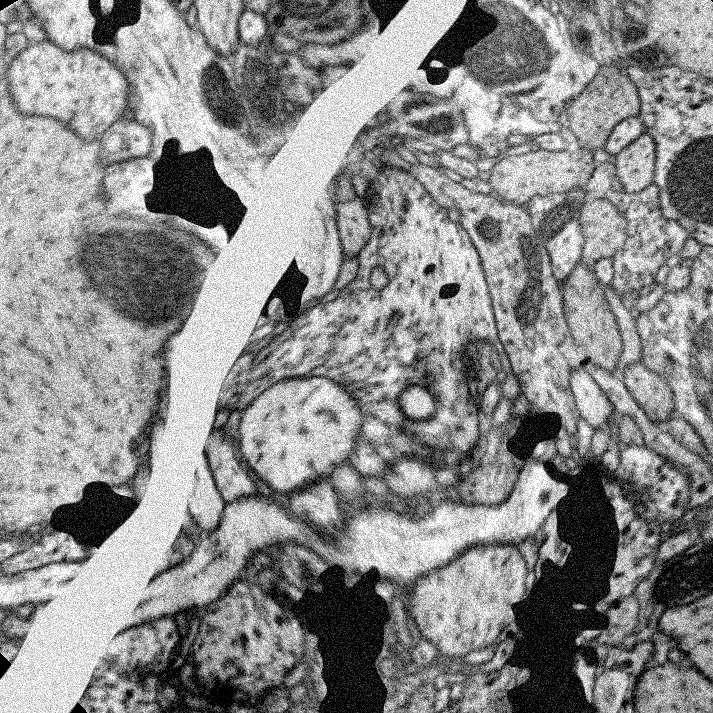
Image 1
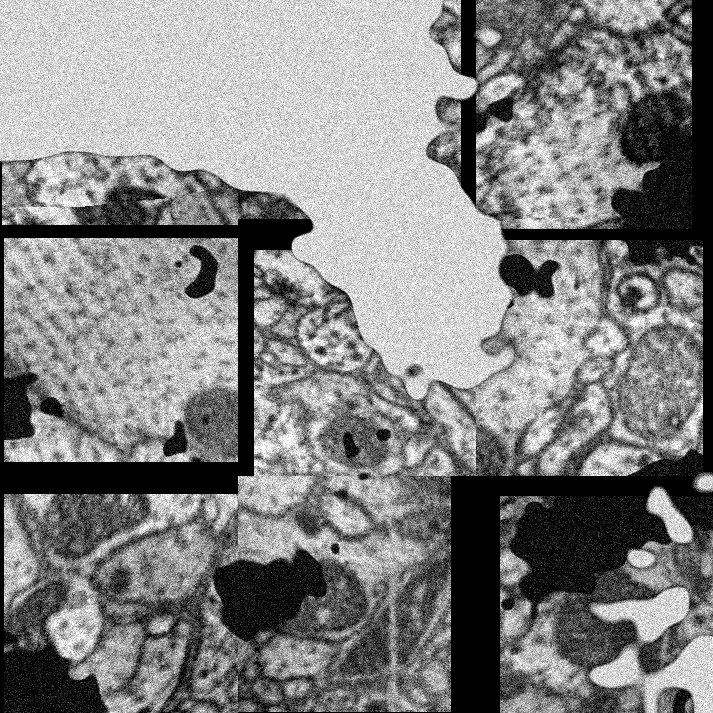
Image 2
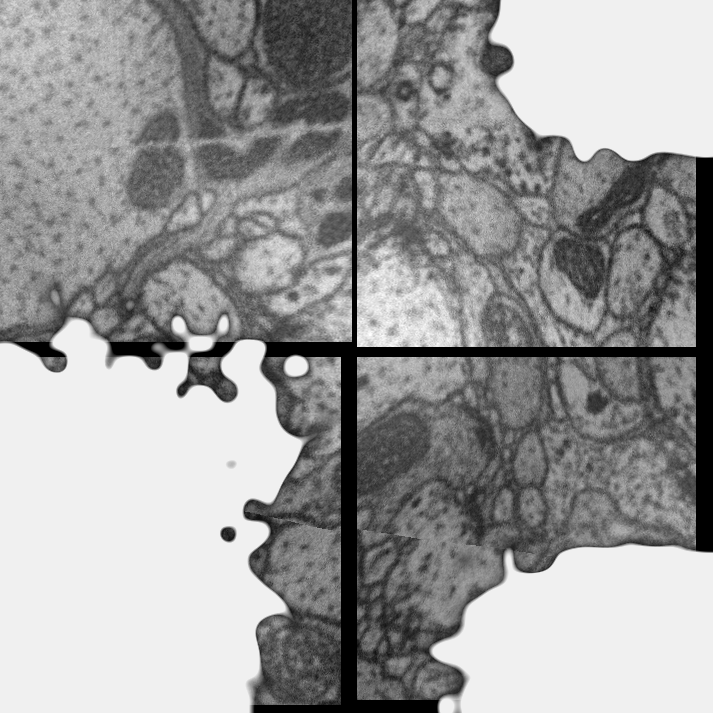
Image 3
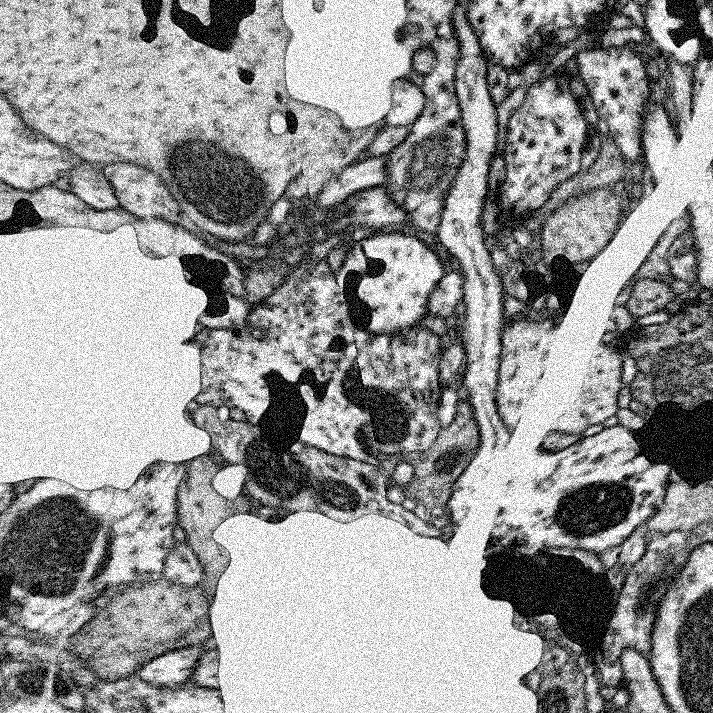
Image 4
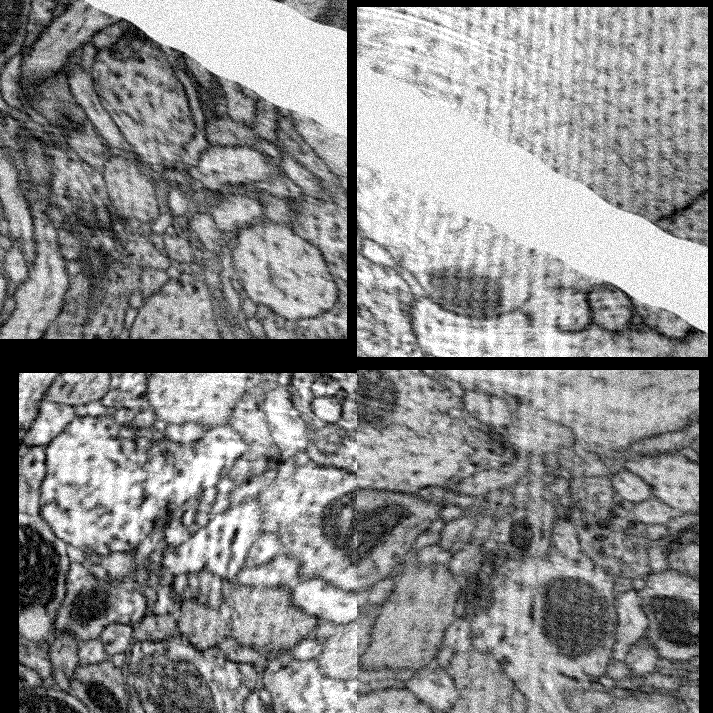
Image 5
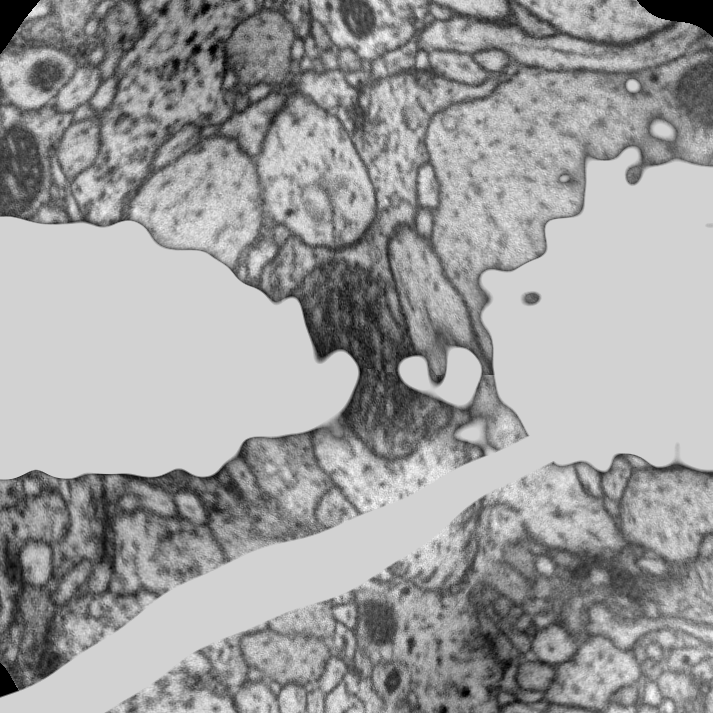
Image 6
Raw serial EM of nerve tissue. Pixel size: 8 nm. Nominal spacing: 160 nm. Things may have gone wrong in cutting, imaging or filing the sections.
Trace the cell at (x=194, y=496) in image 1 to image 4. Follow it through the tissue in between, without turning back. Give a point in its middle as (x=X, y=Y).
(x=369, y=174)

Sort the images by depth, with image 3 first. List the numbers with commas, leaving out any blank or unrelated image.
3, 2, 4, 1, 5, 6

